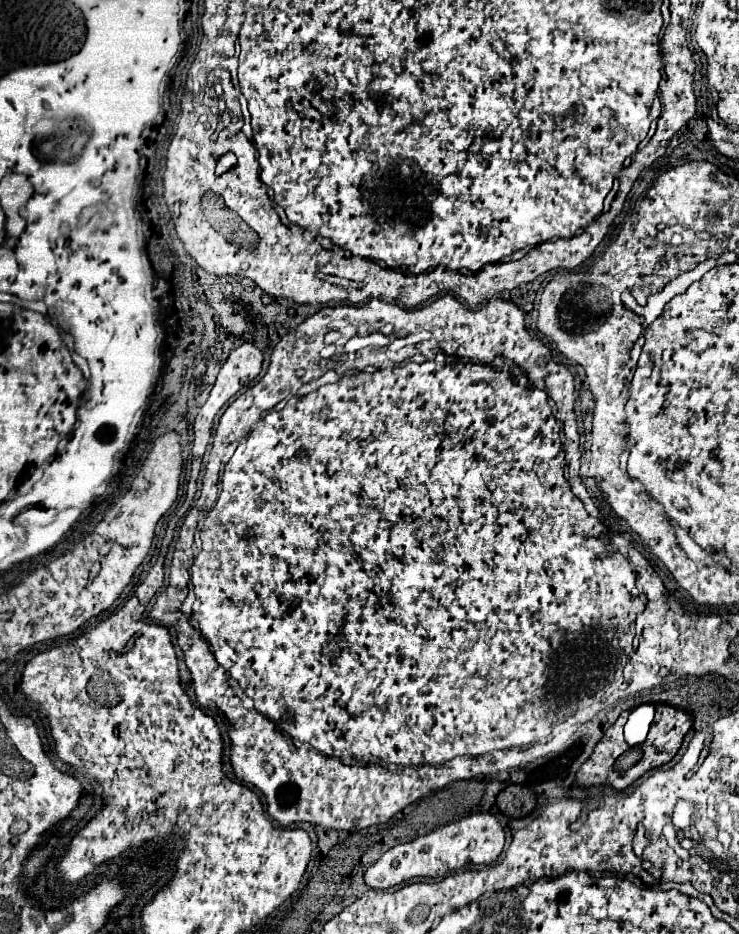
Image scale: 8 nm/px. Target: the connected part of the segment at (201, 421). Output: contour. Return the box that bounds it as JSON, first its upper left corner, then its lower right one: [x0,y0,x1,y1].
[182,344,262,510]

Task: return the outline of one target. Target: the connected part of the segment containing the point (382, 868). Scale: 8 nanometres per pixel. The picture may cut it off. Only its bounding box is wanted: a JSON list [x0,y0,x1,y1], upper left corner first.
[364,812,506,890]

